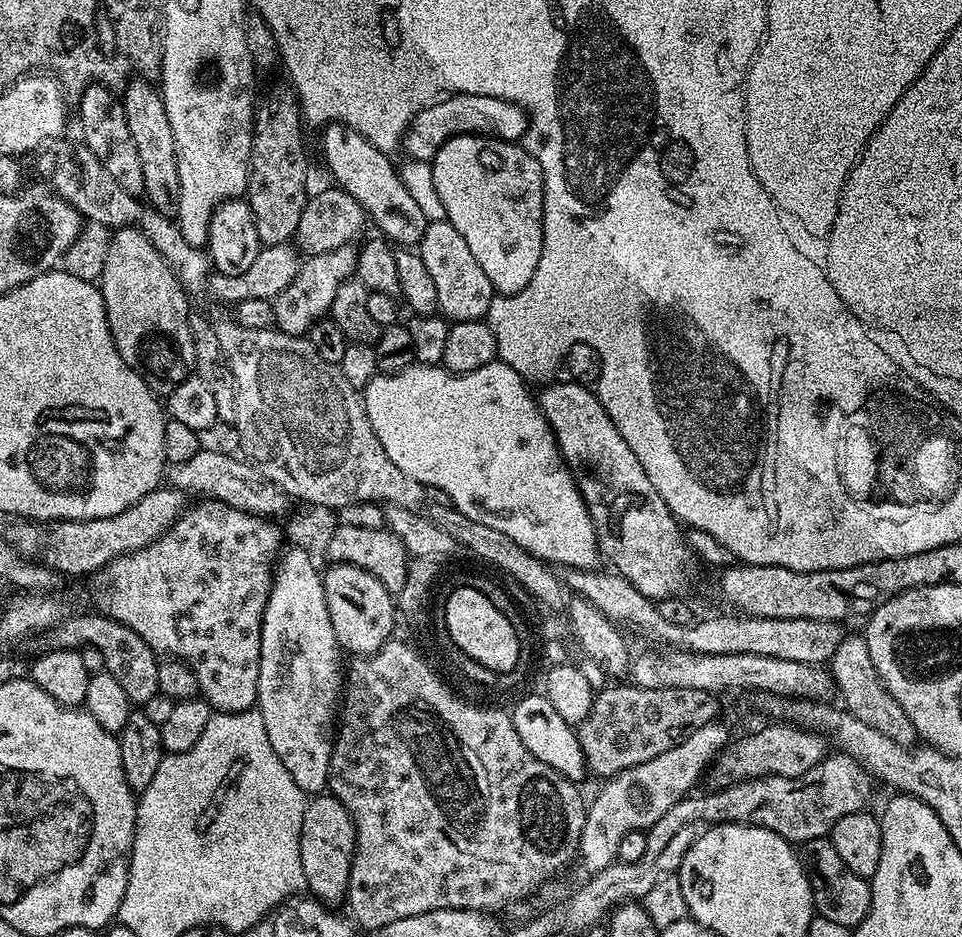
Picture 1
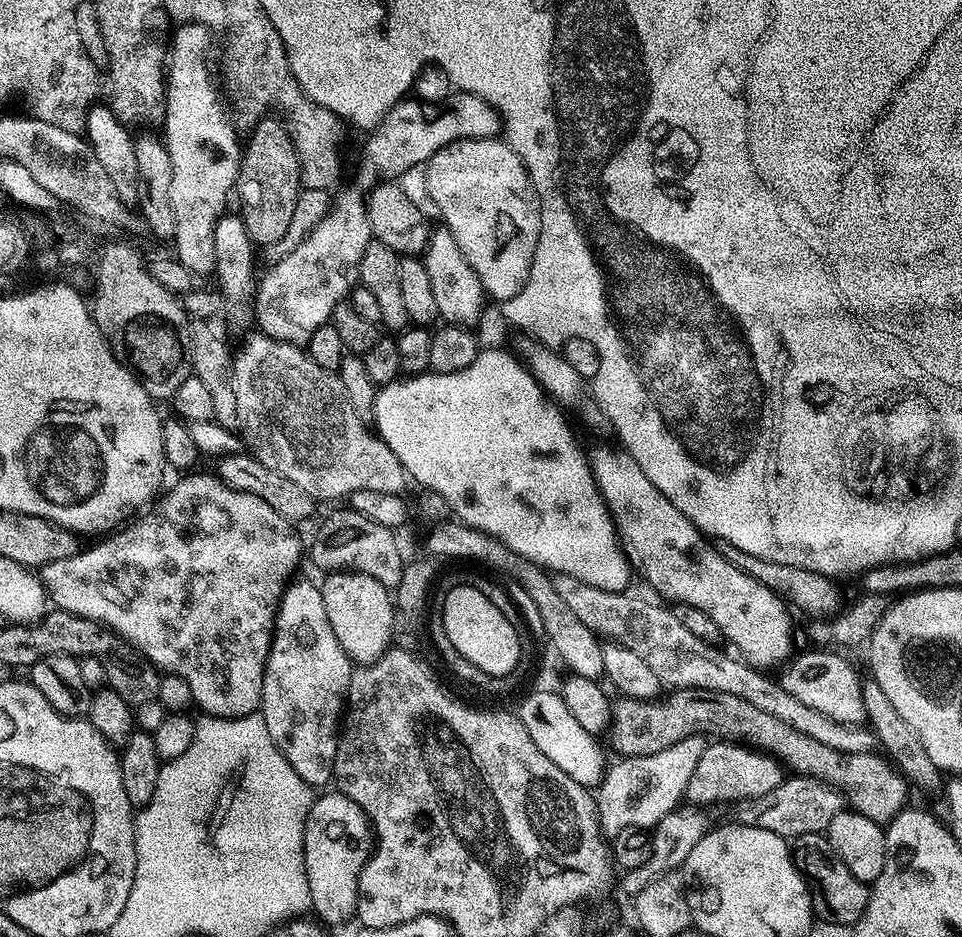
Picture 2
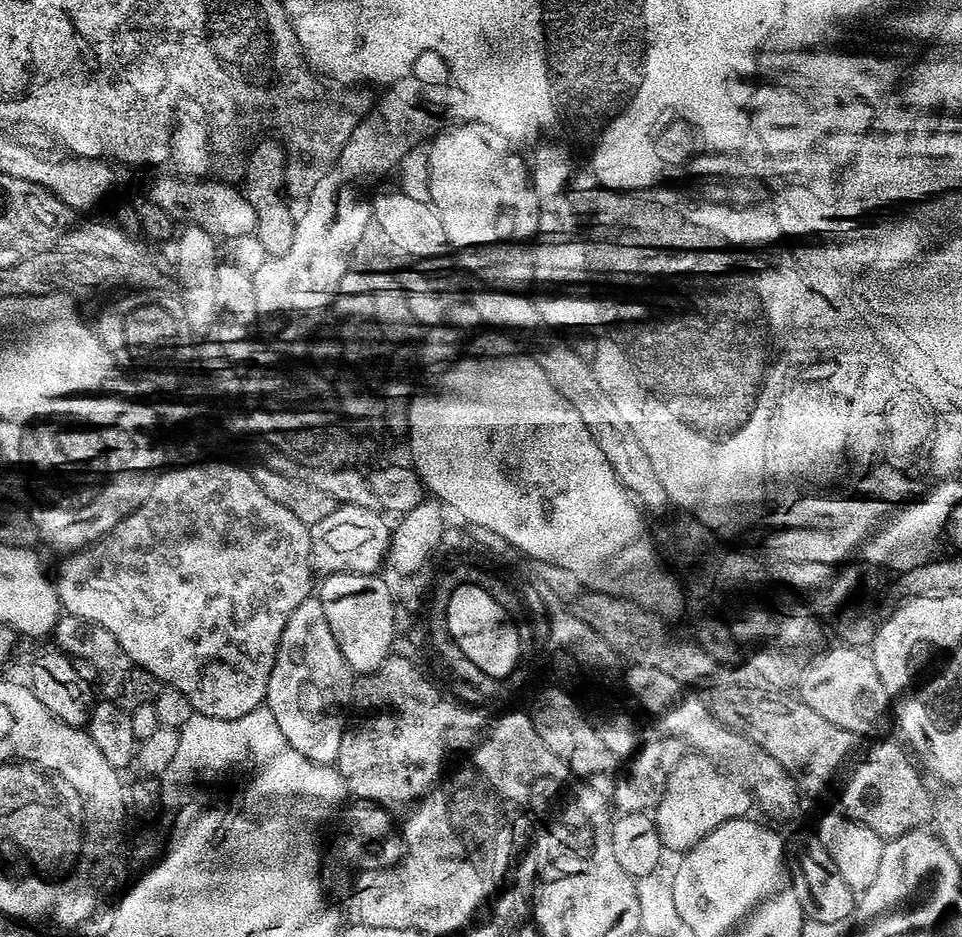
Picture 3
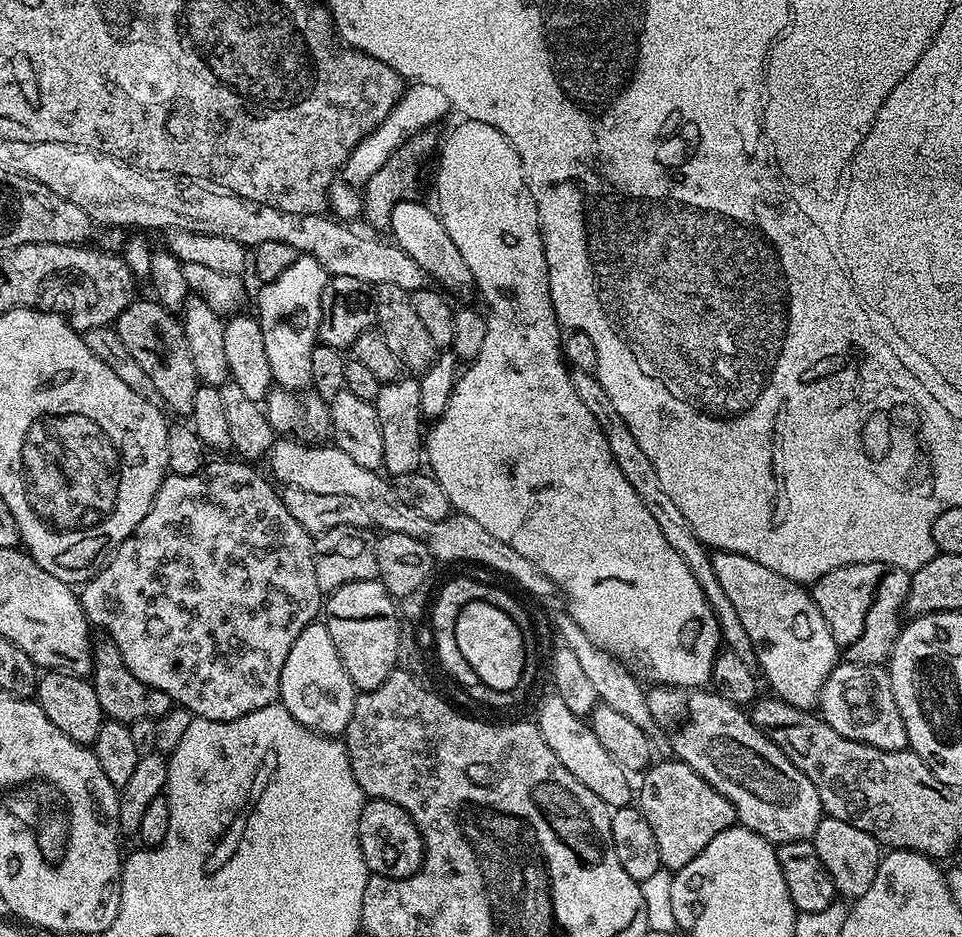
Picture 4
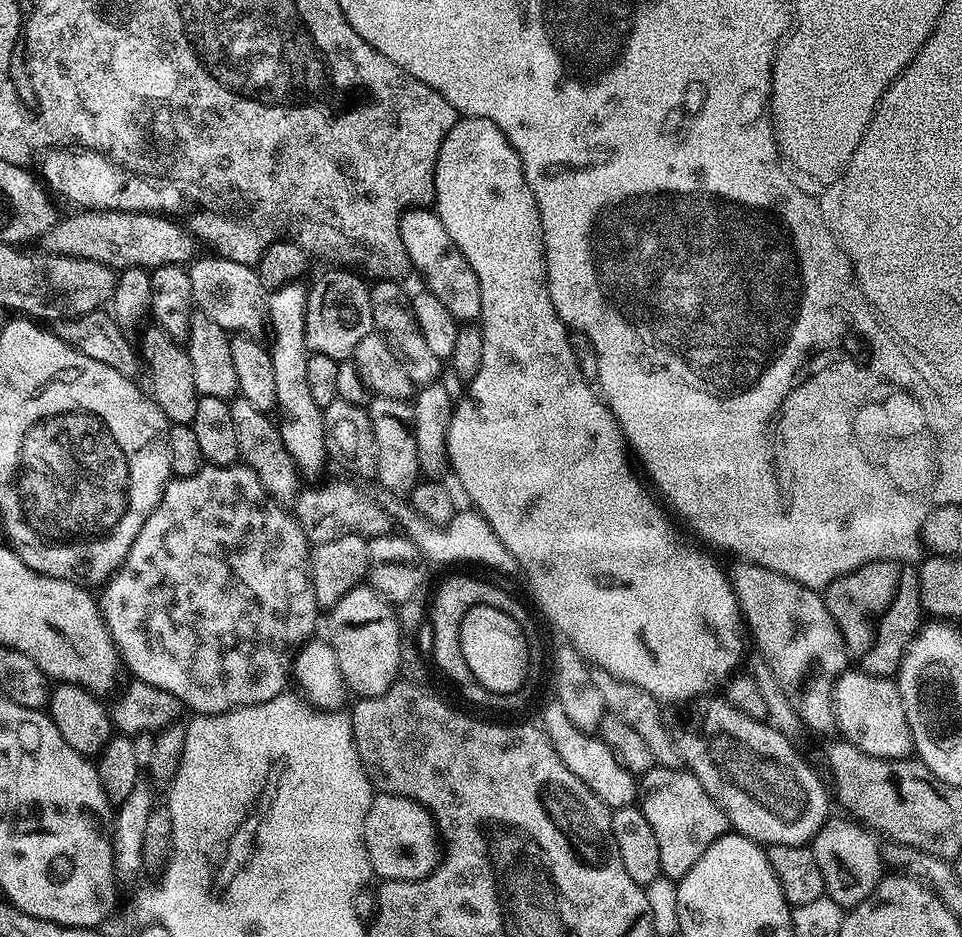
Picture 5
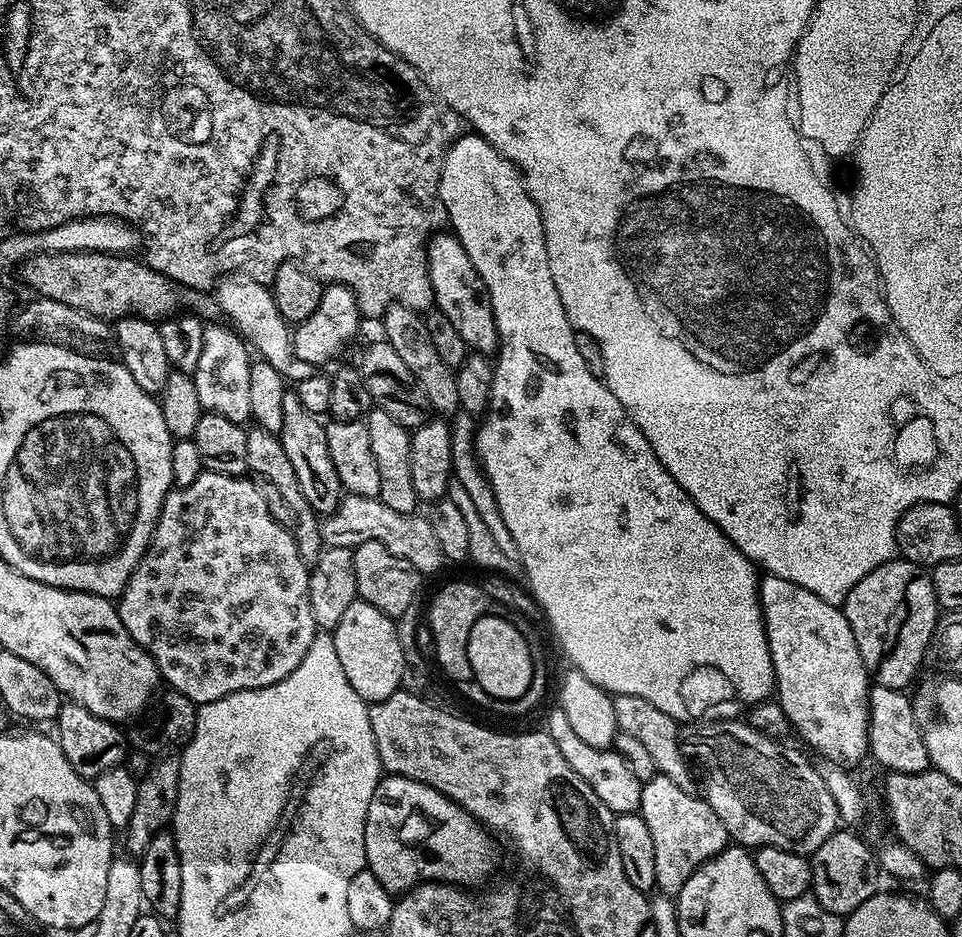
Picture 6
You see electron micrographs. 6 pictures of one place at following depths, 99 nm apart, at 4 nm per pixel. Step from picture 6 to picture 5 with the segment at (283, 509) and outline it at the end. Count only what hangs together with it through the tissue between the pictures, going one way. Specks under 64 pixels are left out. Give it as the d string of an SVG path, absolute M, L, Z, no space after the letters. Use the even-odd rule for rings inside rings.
M243 398L233 399L231 406L234 426L238 430L238 450L243 467L254 470L254 474L258 474L258 482L262 482L264 489L277 504L295 505L296 497L302 491L302 477L296 471L296 463L290 458L282 442L279 423L269 413L257 410L252 403L246 402Z

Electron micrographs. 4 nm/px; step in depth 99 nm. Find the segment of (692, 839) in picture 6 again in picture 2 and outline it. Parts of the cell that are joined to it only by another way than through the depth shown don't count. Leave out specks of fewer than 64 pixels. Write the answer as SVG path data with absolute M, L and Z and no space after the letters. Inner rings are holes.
M712 742L716 744L709 743L703 750L701 757L698 758L696 767L694 767L694 772L689 776L688 787L686 791L686 800L689 800L689 805L692 806L702 806L698 804L716 804L719 800L736 800L735 802L743 802L753 796L761 796L762 794L770 794L770 790L774 790L779 784L786 779L785 769L782 767L780 761L772 759L771 756L759 751L753 750L739 742Z

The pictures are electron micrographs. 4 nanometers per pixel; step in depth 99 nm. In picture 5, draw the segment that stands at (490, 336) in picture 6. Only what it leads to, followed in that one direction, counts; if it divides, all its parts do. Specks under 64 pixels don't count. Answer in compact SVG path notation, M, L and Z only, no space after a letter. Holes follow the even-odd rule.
M413 208L404 213L400 220L402 246L408 255L408 263L413 269L420 268L422 275L428 279L427 291L438 298L438 302L446 305L446 310L454 314L458 322L476 322L482 310L482 290L478 286L478 274L470 266L470 262L458 250L458 246L446 234L446 226L442 226L435 211L426 208Z

